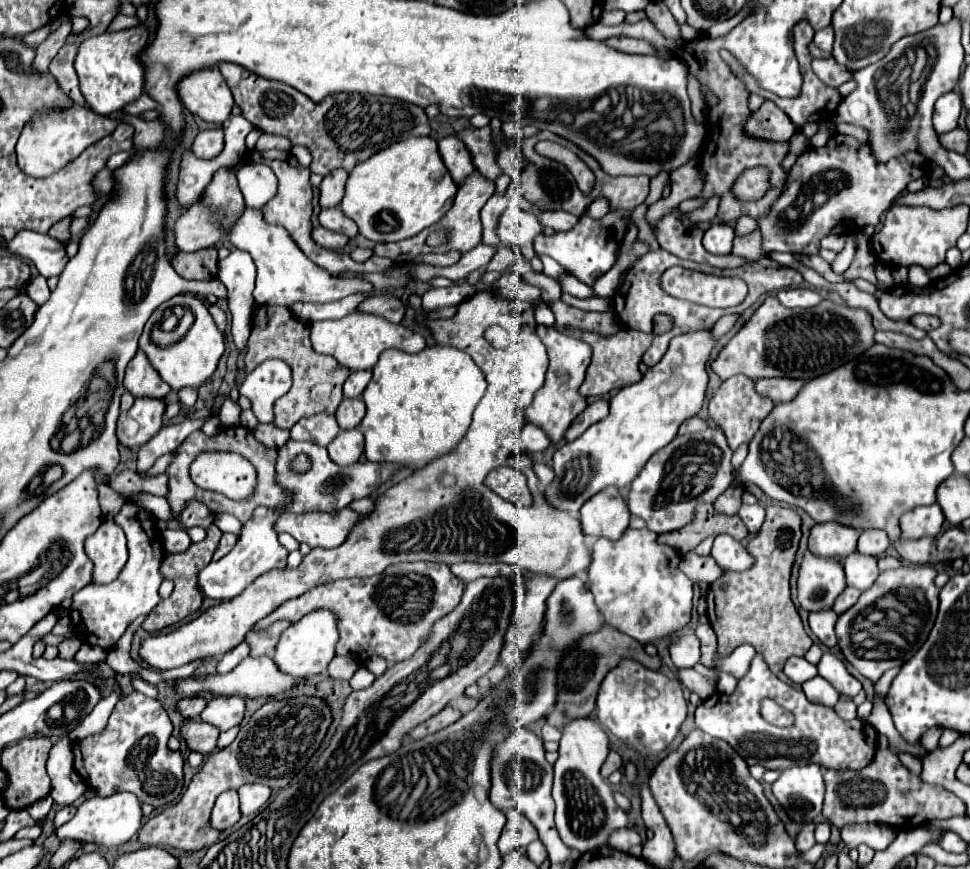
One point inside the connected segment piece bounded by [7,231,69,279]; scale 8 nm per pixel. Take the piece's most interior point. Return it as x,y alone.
48,254

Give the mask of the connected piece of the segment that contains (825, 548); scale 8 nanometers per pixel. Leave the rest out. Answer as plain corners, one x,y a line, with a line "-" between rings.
835,521
815,523
809,535
809,549
821,557
847,557
857,549
859,531

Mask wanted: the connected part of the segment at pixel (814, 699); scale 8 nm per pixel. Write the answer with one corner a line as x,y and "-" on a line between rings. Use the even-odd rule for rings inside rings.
813,677
809,681
803,683
803,693
807,695
807,699
811,703
817,703
817,705
827,705
827,707
833,707
837,701
839,701
839,693
833,689
833,685
829,685
823,677

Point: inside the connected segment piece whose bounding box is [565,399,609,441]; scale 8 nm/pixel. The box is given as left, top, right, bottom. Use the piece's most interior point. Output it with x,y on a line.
596,410

